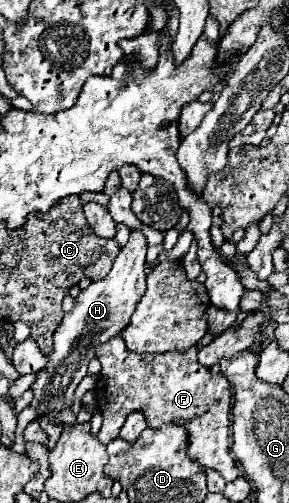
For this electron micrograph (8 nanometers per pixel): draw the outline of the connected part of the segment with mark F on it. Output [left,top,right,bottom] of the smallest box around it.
[95,335,241,481]

